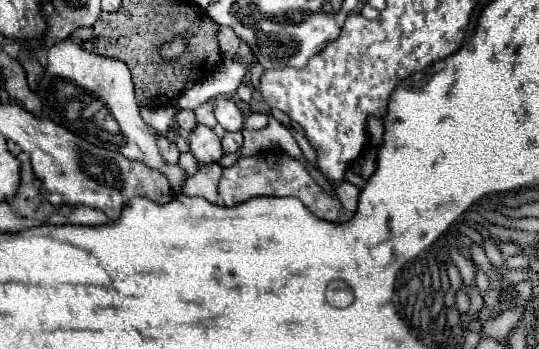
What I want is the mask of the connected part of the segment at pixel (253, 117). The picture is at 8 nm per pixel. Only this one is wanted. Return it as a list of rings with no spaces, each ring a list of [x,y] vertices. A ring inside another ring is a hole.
[[[251,113],[244,122],[243,130],[259,130],[268,125],[268,115],[264,113]]]

